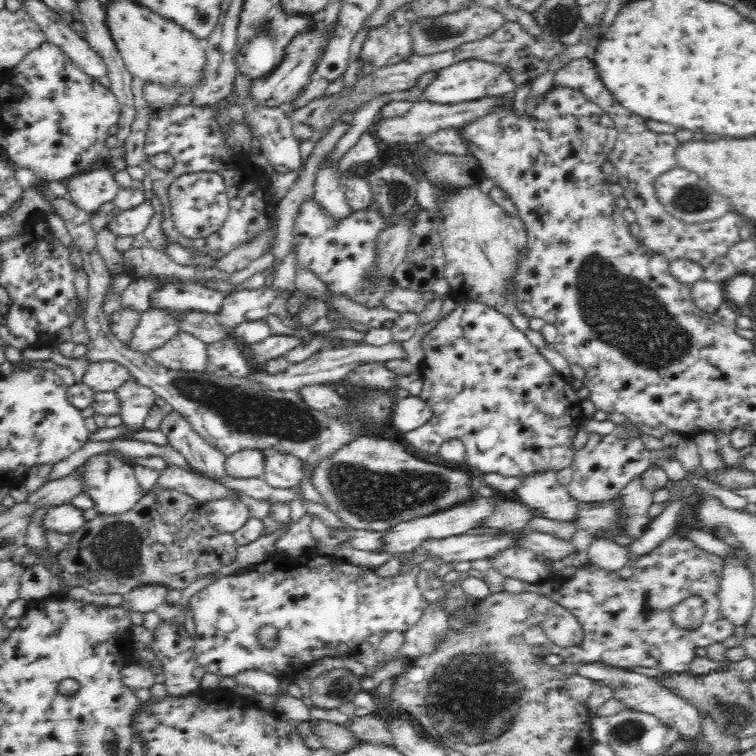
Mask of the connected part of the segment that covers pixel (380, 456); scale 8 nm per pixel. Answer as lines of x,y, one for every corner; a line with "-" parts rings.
361,437
348,445
341,447
334,455
321,460
321,464
311,471
311,482
318,493
323,496
325,504
334,512
341,522
356,530
386,531
399,523
410,521
422,516
429,516
442,512
454,504
468,502
476,496
482,498
494,498
494,489
488,484
482,484
482,488
472,491
468,482
471,476
458,468
445,468
419,460
416,456
408,454
402,444
392,440
382,440
379,437

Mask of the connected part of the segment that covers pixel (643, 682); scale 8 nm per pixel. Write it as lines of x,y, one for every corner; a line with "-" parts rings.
603,662
586,663
578,666
577,674
594,682
603,682
608,685
613,690
613,697
622,701
627,708
657,716
664,724
676,729
679,736
685,740
692,740
692,738
700,736
702,717
700,717
698,709
681,696
674,694
659,680
648,678
644,674
629,672
626,669
606,666

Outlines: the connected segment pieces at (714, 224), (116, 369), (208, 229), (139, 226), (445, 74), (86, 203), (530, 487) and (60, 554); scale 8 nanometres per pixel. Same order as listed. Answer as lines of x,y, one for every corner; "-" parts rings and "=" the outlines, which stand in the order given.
592,56
573,59
566,63
554,75
553,84
556,87
568,87
580,91
614,121
619,135
607,160
611,161
615,167
615,182
624,189
623,196
628,201
627,206
634,211
636,222
640,225
638,240
640,243
646,245
654,253
664,255
669,262
676,259
688,259
705,268
714,258
726,254
732,244
754,236
754,222
743,214
726,212
720,218
700,222
693,226
670,216
662,208
661,202
654,193
654,182
663,172
677,166
674,150
680,143
674,133
657,133
650,130
644,117
634,114
630,109
625,109
602,82
595,69
=
100,361
87,366
82,382
95,393
111,392
121,388
130,378
129,370
123,364
=
188,172
178,176
168,190
174,228
184,238
206,238
220,230
229,214
228,196
222,176
215,172
=
150,201
142,202
140,206
130,210
116,212
113,217
107,216
107,229
111,230
116,236
136,236
144,232
150,222
154,211
=
464,60
438,70
434,80
432,80
432,84
424,88
424,100
435,103
454,104
492,96
501,98
506,96
506,94
510,94
517,87
514,79
512,79
512,75
506,71
506,67
482,60
=
110,167
78,173
65,180
70,200
82,210
92,213
112,201
120,189
=
556,471
532,473
513,490
516,500
538,510
545,518
571,524
578,518
578,501
558,483
=
161,488
150,489
146,494
129,510
128,513
120,515
98,515
94,520
88,520
76,533
69,536
68,546
63,550
56,551
49,547
49,551
57,555
57,559
63,566
63,571
56,575
64,585
72,585
74,587
84,587
86,590
90,590
96,594
126,594
130,592
132,588
140,586
140,584
161,584
168,589
181,590
182,588
188,588
192,582
211,572
216,572
228,564
232,564
236,560
238,543
232,533
222,533
215,530
207,520
207,513
204,503
198,502
194,497
184,494
179,490

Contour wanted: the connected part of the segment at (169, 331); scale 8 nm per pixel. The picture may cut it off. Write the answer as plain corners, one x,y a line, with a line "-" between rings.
150,308
140,314
140,322
132,333
129,349
143,353
160,348
180,332
178,310

